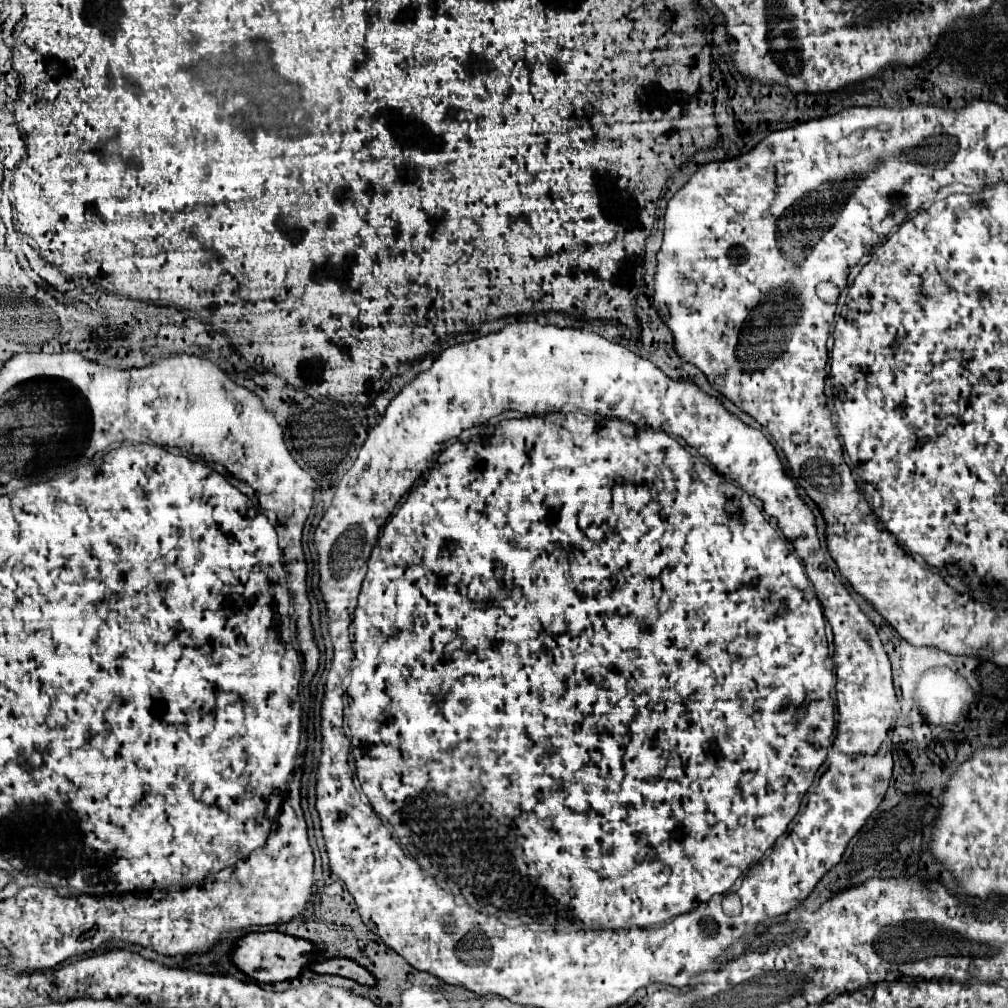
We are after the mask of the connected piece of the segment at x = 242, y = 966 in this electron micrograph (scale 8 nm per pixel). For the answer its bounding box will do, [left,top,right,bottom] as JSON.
[232,931,318,983]

